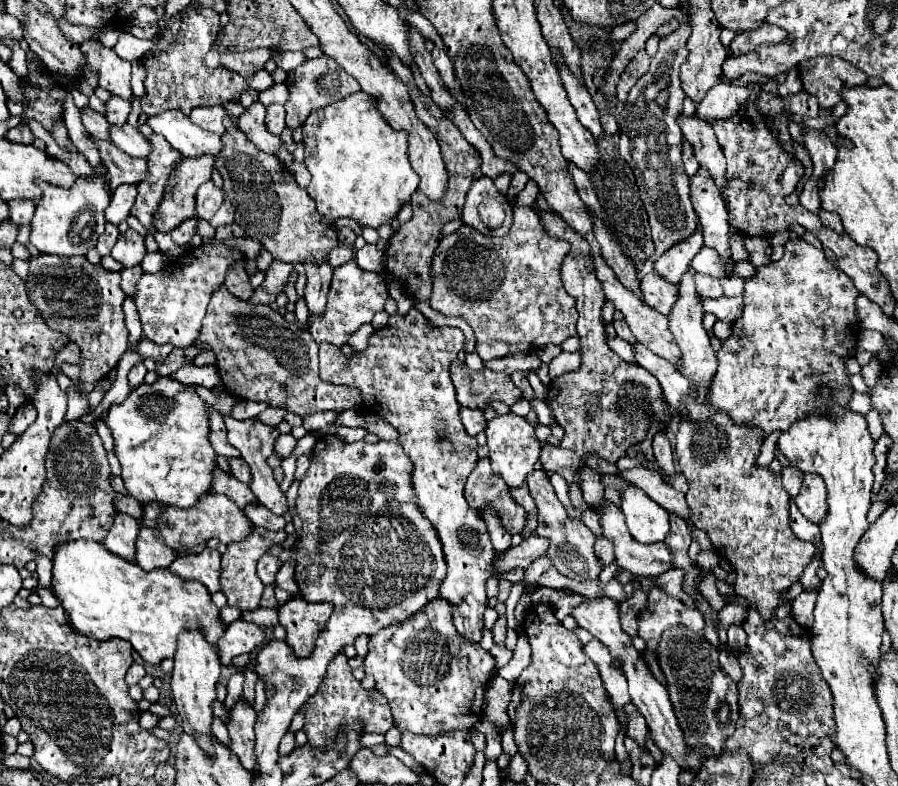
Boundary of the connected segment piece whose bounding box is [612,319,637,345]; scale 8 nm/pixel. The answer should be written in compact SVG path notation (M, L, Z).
M623 319L614 321L612 325L616 331L617 336L624 339L625 341L628 341L632 345L637 343L636 338L633 336L632 332Z

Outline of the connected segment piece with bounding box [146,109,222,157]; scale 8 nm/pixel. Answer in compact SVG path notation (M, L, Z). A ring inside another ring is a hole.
M174 109L148 117L146 123L152 127L154 133L162 135L184 157L216 155L222 147L222 141L218 135L198 129L198 125L190 123L190 119L184 113L178 113Z

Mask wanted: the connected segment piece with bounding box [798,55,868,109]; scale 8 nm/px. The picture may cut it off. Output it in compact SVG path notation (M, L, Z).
M830 55L808 59L798 69L804 91L808 91L810 95L820 93L822 99L818 99L818 105L822 109L832 109L842 101L844 89L864 85L868 79L866 73L856 69L854 65Z

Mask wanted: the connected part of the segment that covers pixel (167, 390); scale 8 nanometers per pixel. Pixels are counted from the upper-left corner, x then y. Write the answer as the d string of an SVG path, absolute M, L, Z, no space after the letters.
M158 377L152 385L138 385L122 403L114 403L108 409L106 425L114 437L114 453L122 465L122 479L126 491L144 503L158 501L162 505L174 507L192 507L202 493L212 489L212 469L216 467L216 453L206 441L206 409L204 401L196 395L194 387L172 381L168 377Z

